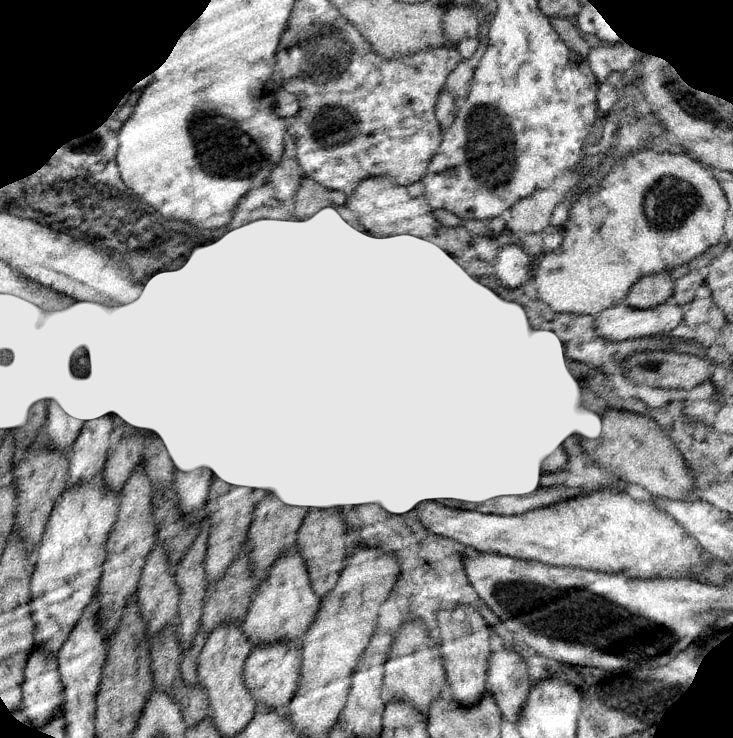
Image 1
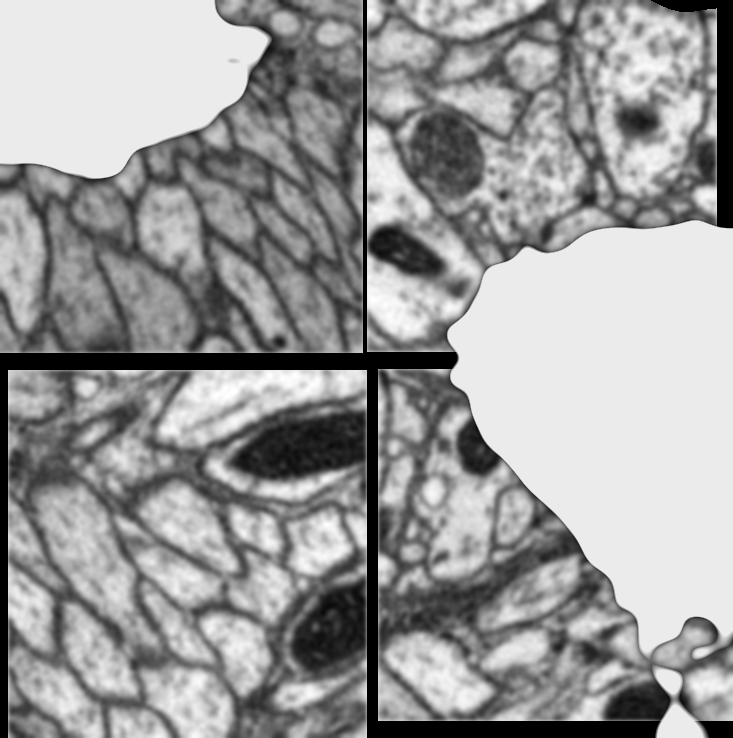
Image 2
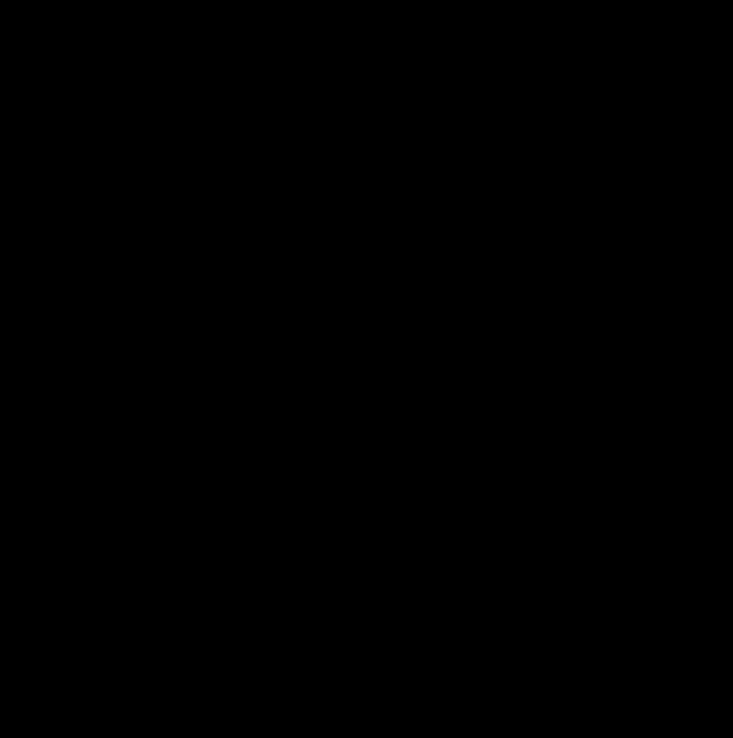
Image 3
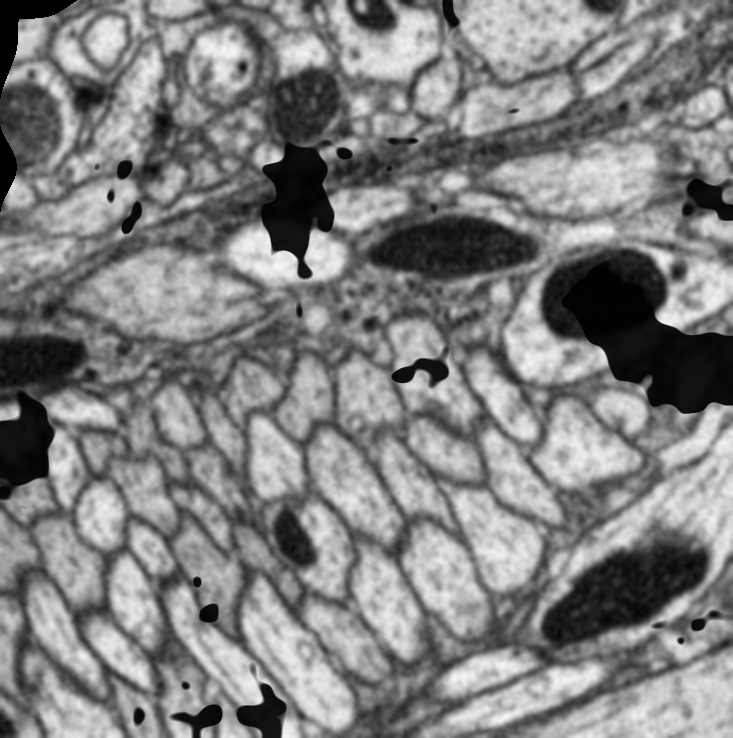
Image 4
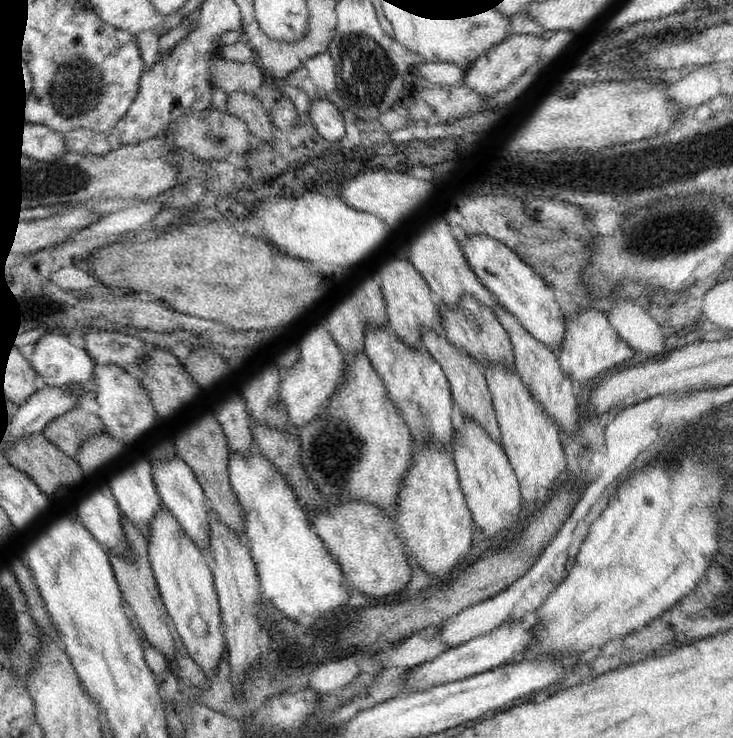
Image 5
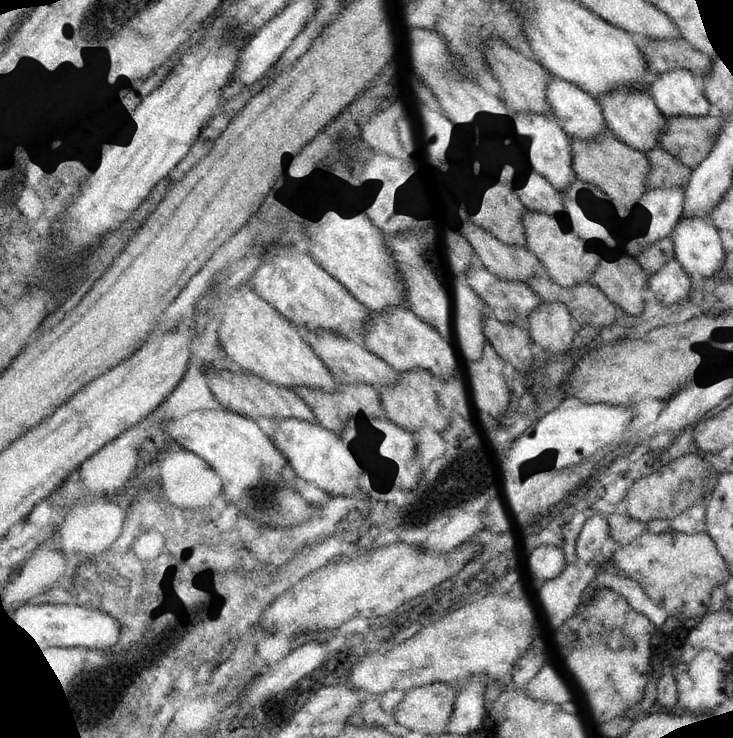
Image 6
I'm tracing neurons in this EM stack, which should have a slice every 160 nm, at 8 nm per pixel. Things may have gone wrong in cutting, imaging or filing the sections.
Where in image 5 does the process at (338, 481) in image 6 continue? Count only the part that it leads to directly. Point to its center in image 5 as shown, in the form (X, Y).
(511, 281)

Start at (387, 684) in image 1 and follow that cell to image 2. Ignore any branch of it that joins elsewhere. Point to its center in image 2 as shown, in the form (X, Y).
(190, 586)

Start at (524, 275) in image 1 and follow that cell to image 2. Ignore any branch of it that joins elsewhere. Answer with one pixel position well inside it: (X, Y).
(710, 199)

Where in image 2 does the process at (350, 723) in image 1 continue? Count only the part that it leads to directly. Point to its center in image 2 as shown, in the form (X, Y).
(183, 639)

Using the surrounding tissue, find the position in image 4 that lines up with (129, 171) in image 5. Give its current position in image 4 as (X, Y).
(66, 208)

